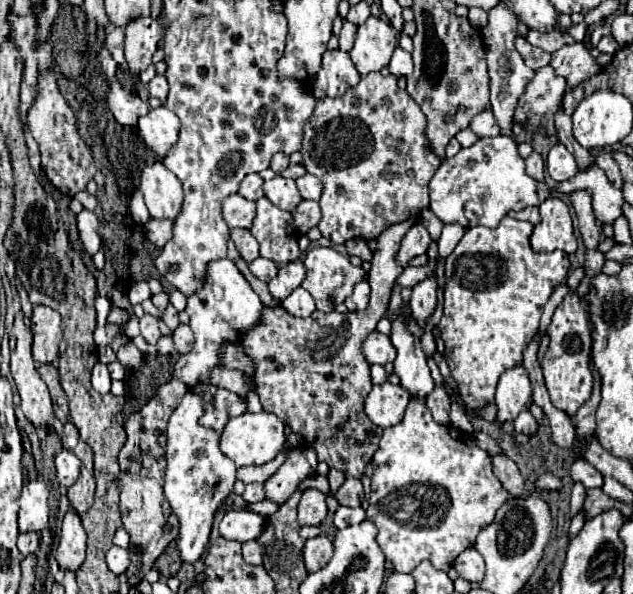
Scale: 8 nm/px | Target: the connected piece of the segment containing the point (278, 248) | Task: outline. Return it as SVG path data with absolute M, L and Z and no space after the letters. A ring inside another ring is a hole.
M267 197L257 201L257 217L251 233L261 245L261 257L267 257L275 263L291 263L301 255L297 245L299 233L295 233L293 215L275 207Z

